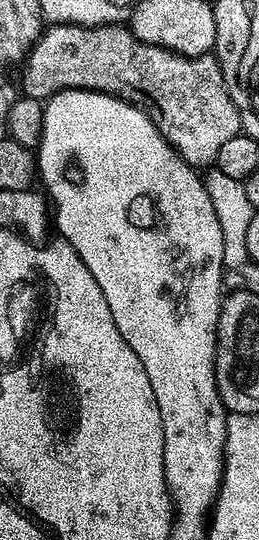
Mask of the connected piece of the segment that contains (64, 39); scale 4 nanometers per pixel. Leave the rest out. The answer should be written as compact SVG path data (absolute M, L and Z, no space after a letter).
M53 23L51 26L45 27L41 31L40 36L35 44L28 49L26 59L23 61L24 73L20 76L20 84L23 95L34 98L41 102L47 101L49 96L55 92L62 92L66 88L81 88L87 92L104 92L108 96L117 96L120 100L125 100L127 104L133 104L136 108L141 108L145 114L154 122L154 126L160 130L162 138L166 138L166 142L172 147L182 159L197 170L207 169L209 166L215 165L218 158L218 150L222 150L225 142L230 142L230 138L241 135L240 111L234 106L234 102L230 98L230 94L226 90L226 82L224 75L220 69L220 63L216 61L215 55L207 56L179 56L177 52L171 52L169 48L159 48L153 44L147 44L139 40L131 27L125 26L123 23L108 25L74 25L74 24L58 24Z

